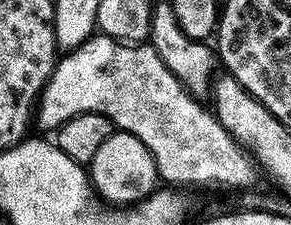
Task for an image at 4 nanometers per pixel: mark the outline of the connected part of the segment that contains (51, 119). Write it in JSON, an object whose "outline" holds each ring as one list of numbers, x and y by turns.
{"outline":[[94,35,87,43,83,43,78,49,66,52,64,56,58,60,57,70,53,73,53,78,47,83,47,87,41,93,40,102,35,110,35,121,39,126,45,129,56,131,62,129,69,121,74,121,76,117,82,117,85,113,98,113,107,119,111,119,111,123,120,132,135,135,135,139,139,139,139,143,143,143,143,147,147,147,147,151,151,151,151,155,157,164,157,172,160,180,169,187,184,187,186,190,193,189,253,189,257,185,257,173,259,174,259,166,253,160,250,154,246,153,245,148,240,145,228,131,222,127,221,122,208,108,204,109,202,102,194,97,181,86,179,78,165,66,163,59,159,59,157,52,153,50,152,44,149,43,122,43,113,40,112,37,104,35]]}

